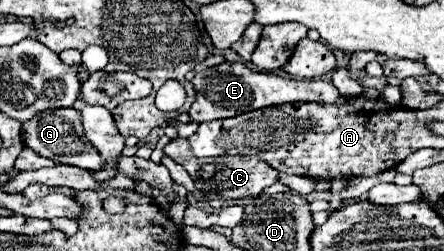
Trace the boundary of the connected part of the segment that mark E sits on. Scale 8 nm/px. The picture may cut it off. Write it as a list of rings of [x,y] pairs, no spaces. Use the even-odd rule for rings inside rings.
[[[223,62],[209,70],[197,72],[193,78],[197,98],[189,110],[193,122],[211,122],[219,118],[231,118],[249,110],[279,106],[287,102],[319,102],[319,104],[335,104],[341,94],[327,80],[297,80],[283,78],[271,72],[255,72],[241,62]]]

